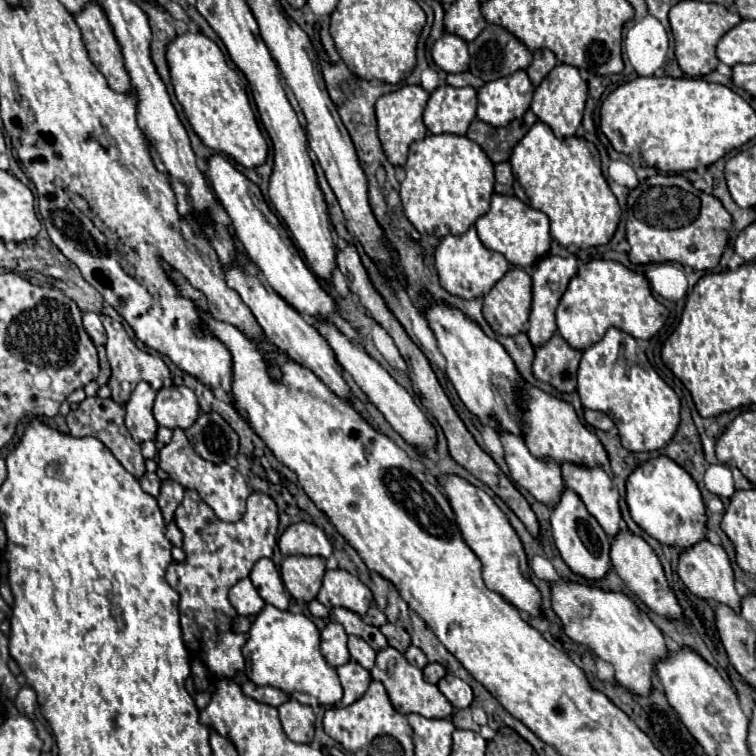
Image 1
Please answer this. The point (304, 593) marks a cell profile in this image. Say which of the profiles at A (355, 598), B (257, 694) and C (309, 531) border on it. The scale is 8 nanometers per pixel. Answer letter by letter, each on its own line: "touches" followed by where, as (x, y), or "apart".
A: touches (321, 584)
B: apart
C: touches (306, 556)

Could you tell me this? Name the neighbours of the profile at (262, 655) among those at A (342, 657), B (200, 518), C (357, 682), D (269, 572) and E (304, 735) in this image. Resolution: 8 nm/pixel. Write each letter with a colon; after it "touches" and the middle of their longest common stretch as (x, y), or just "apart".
A: touches (322, 654)
B: touches (242, 652)
C: touches (341, 685)
D: touches (277, 607)
E: touches (300, 702)

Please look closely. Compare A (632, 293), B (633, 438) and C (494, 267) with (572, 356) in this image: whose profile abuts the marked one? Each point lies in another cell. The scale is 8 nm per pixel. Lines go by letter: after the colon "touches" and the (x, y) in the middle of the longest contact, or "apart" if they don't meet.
A: touches (567, 342)
B: touches (577, 371)
C: apart

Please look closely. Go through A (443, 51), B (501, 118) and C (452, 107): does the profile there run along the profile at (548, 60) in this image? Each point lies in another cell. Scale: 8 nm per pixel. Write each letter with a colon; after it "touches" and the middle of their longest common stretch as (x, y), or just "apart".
A: apart
B: touches (529, 79)
C: apart

